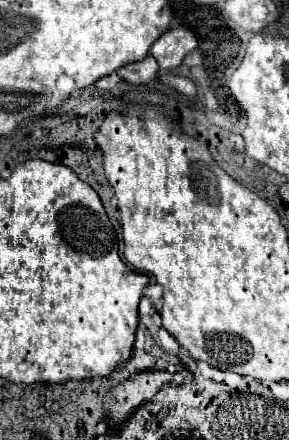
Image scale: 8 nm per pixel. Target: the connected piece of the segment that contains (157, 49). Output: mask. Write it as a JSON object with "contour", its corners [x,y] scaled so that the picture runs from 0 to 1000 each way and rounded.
{"contour":[[[616,59],[616,64],[574,68],[526,100],[519,123],[547,136],[554,159],[588,159],[588,155],[623,150],[630,145],[630,132],[644,123],[657,123],[678,105],[685,105],[678,82],[644,59]]]}

